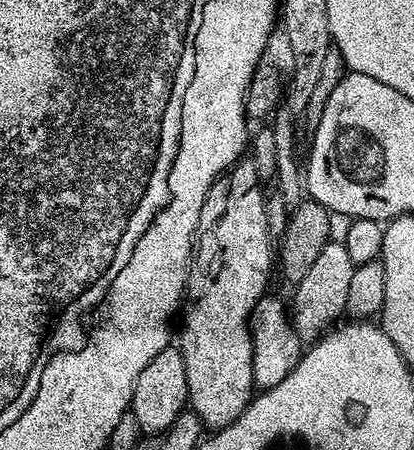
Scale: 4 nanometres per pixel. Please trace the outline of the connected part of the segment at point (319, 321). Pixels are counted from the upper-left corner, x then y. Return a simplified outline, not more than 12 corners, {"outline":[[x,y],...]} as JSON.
{"outline":[[327,243],[292,289],[302,345],[346,315],[354,267],[344,243]]}

